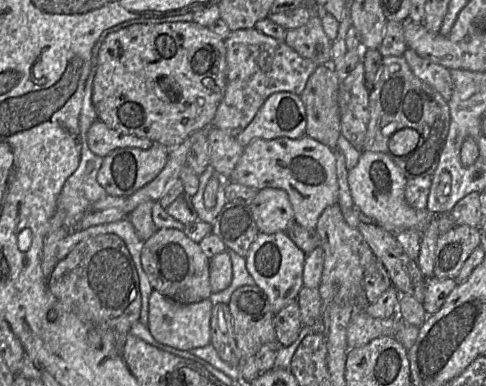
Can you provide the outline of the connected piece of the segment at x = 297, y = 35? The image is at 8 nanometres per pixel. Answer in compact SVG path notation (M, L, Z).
M311 15L304 26L287 30L283 41L301 57L319 66L331 62L332 41L327 37L321 20L316 15Z

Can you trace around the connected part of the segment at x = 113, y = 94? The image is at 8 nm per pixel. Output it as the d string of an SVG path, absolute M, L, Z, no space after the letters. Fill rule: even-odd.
M164 17L133 19L105 30L102 33L102 39L97 55L97 69L94 77L92 94L92 102L98 120L119 133L148 138L152 142L160 143L168 148L174 148L180 145L194 132L206 131L209 127L213 127L212 120L225 94L227 62L224 40L209 30L208 27L193 21L169 22L169 19L164 19Z

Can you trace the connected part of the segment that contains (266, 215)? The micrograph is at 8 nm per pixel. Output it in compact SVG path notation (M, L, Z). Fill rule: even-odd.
M283 189L258 190L250 208L260 233L285 232L294 223L294 210Z

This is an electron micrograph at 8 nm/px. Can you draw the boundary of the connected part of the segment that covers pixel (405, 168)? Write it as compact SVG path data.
M402 56L383 57L377 81L369 93L369 112L362 153L388 153L391 136L404 128L412 128L420 135L417 147L406 155L389 156L407 179L430 176L435 172L449 131L449 104L440 93L413 74Z

